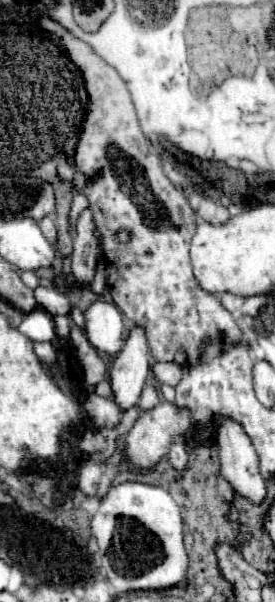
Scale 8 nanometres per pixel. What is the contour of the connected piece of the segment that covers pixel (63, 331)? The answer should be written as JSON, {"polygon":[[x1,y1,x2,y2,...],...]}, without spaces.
{"polygon":[[57,315,53,321,55,321,57,337,61,337,61,339,67,339,67,337,69,337,69,331,71,331,71,325,69,325,69,317,61,317,61,315]]}

